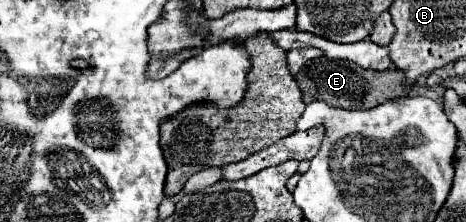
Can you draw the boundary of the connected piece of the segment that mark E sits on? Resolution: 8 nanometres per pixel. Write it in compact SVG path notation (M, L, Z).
M325 56L321 58L313 58L309 60L299 74L295 76L297 86L301 88L303 94L303 102L309 104L313 100L321 100L327 102L329 106L337 106L337 108L349 108L349 110L359 110L359 108L375 108L381 102L389 100L389 98L399 98L399 96L407 96L411 86L403 86L401 84L401 74L399 70L365 70L353 62L347 60L327 60Z

